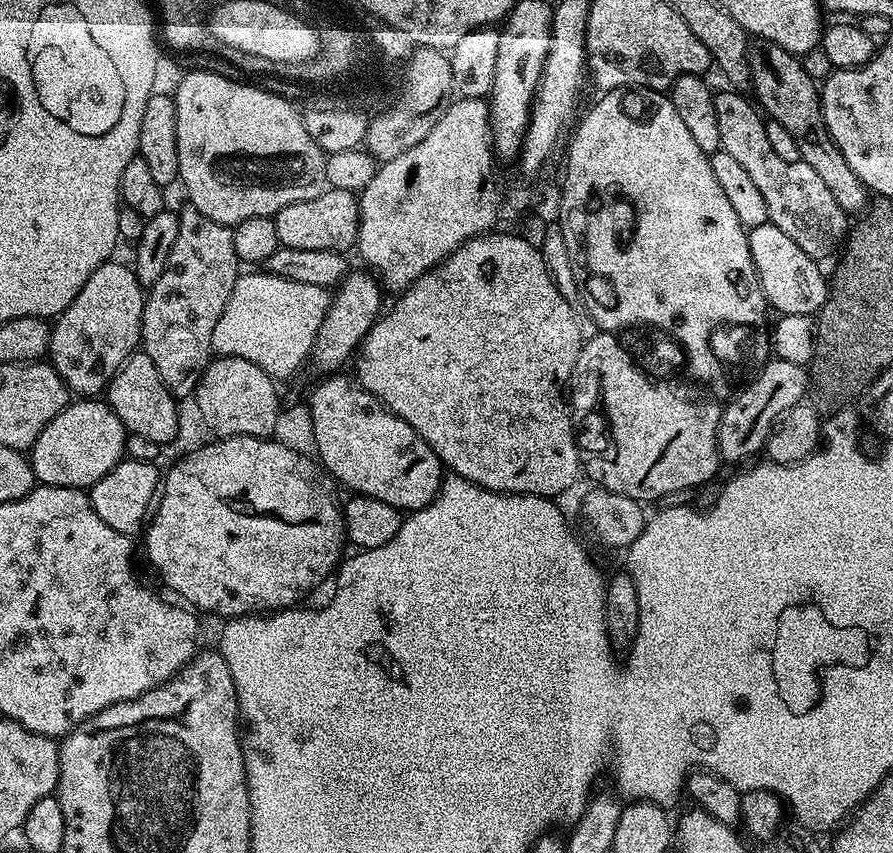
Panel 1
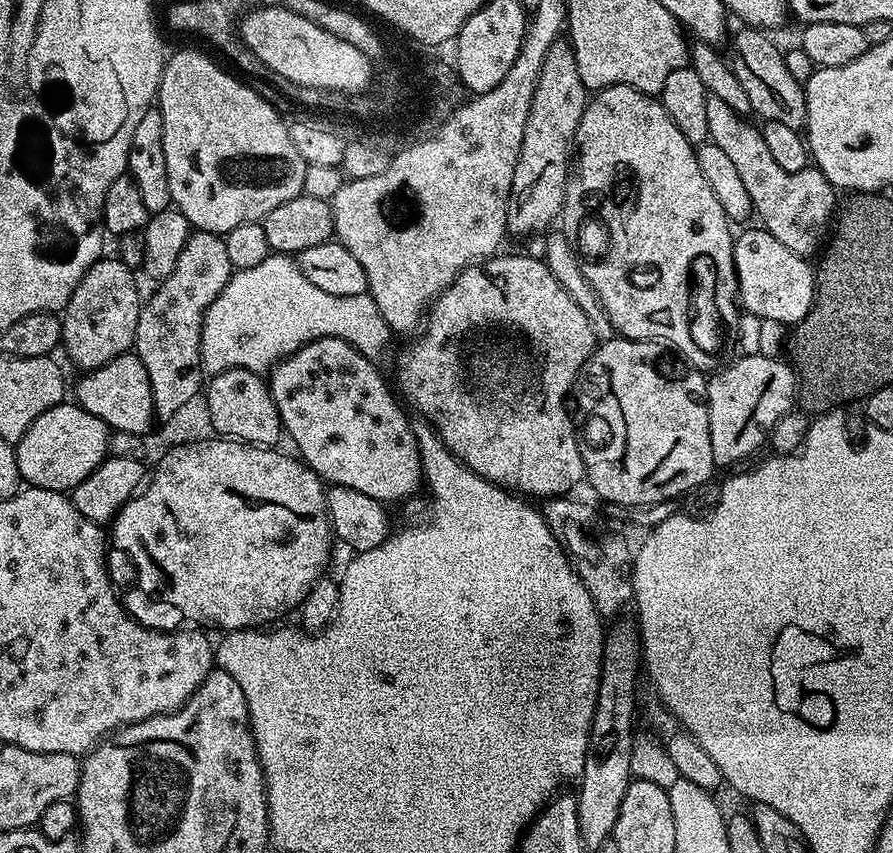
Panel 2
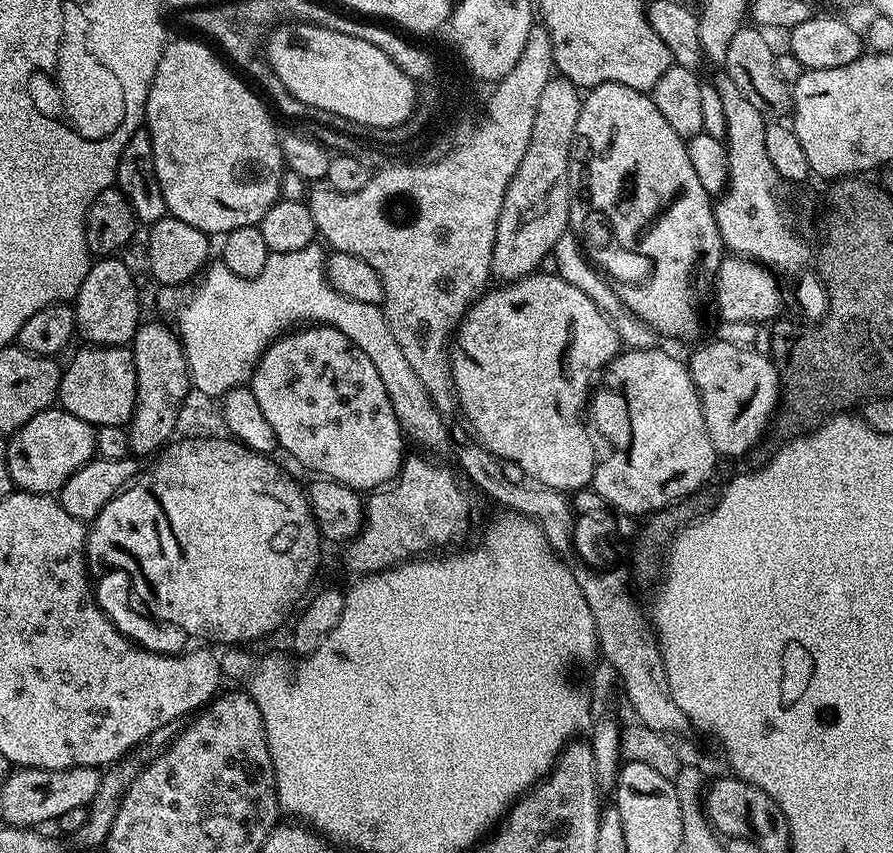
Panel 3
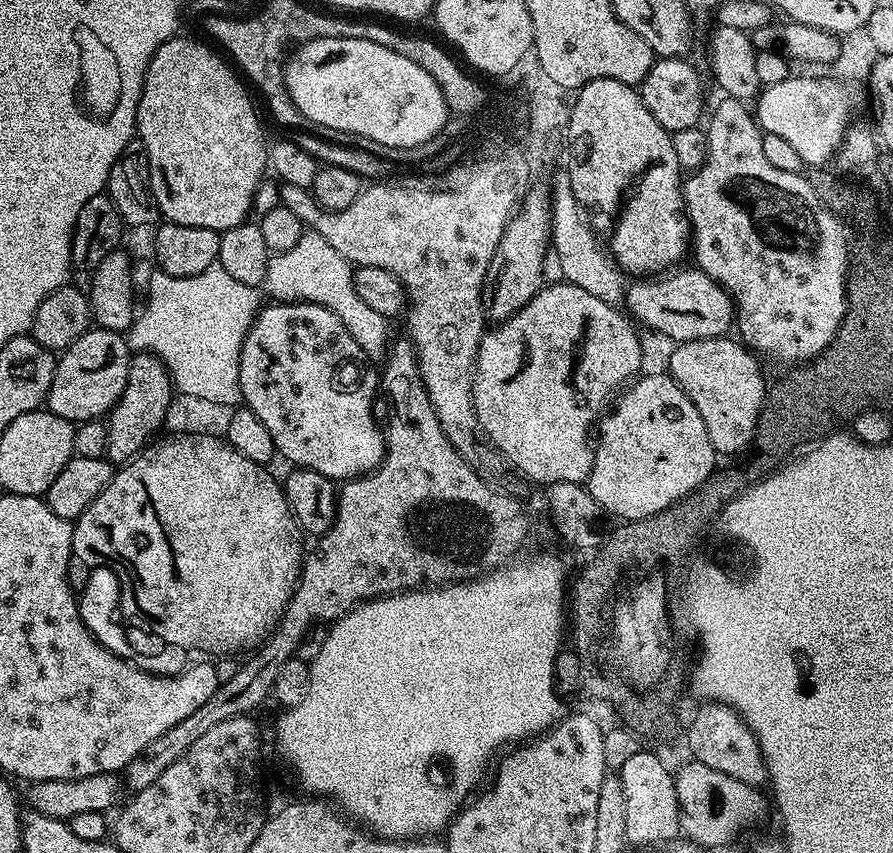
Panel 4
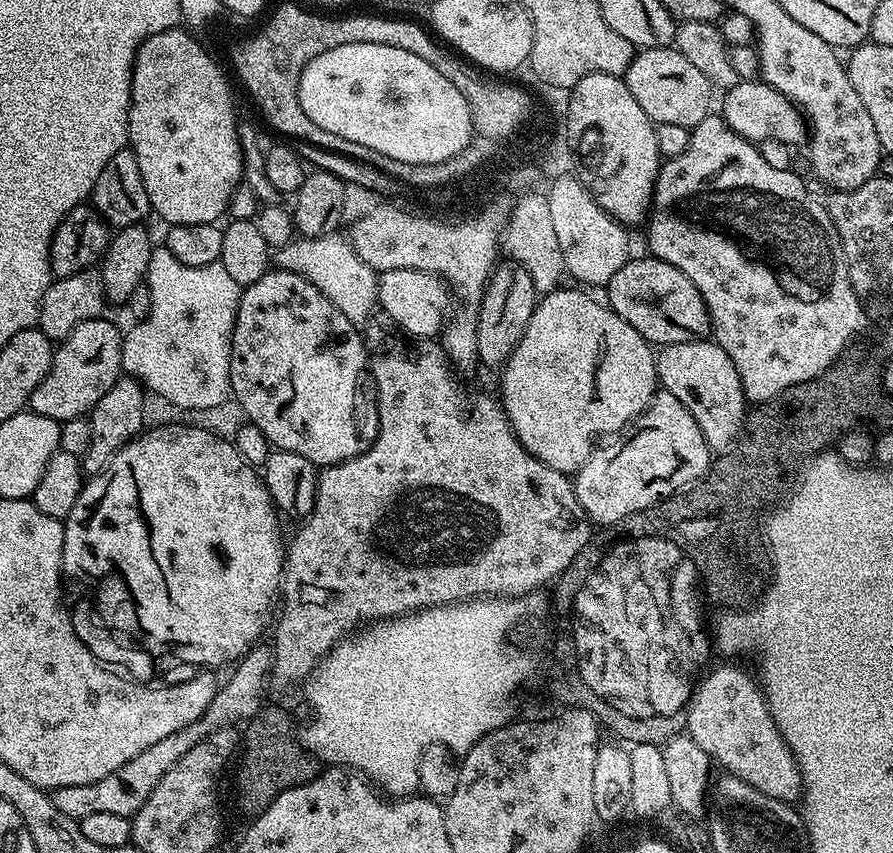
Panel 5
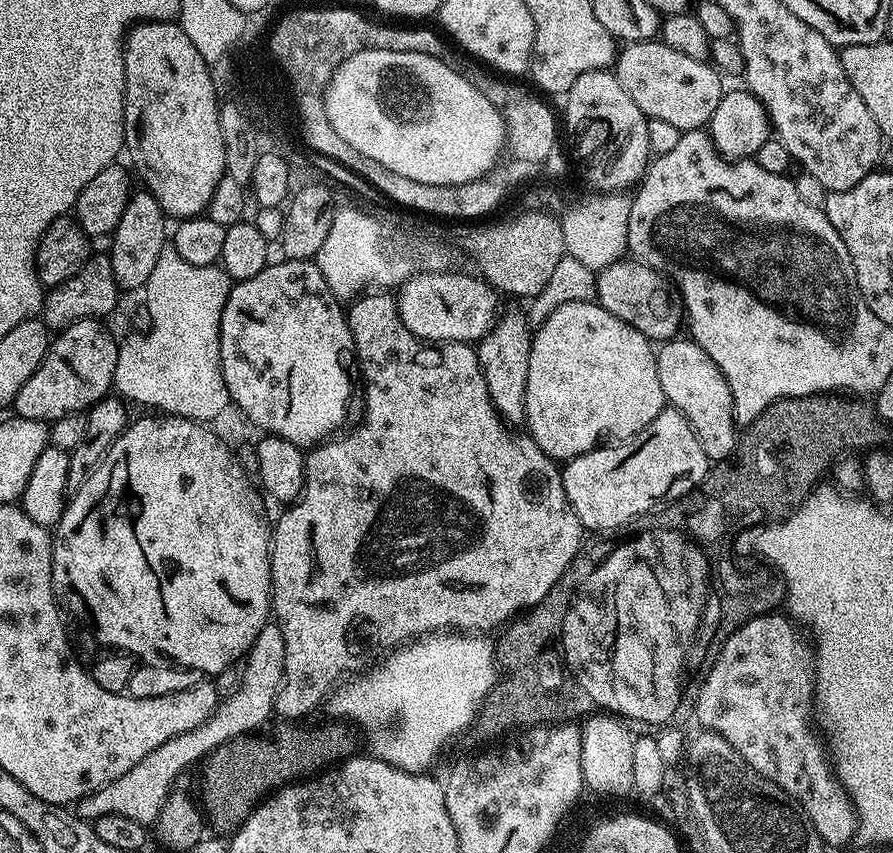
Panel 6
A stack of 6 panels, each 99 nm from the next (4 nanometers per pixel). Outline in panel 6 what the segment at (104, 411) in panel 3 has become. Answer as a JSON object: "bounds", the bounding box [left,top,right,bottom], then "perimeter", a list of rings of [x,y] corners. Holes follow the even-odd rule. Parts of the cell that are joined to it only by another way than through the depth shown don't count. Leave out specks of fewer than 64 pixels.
{"bounds":[14,319,118,422],"perimeter":[[[99,319],[79,320],[68,328],[57,331],[48,345],[48,353],[42,358],[38,370],[14,401],[15,415],[51,422],[66,414],[87,413],[93,404],[113,391],[114,366],[118,366],[117,337],[112,337],[103,328]]]}

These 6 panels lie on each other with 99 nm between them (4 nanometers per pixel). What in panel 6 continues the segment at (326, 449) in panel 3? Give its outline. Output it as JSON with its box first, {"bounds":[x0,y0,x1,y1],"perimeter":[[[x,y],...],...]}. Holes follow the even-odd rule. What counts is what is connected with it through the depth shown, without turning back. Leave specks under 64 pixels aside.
{"bounds":[220,259,354,446],"perimeter":[[[315,259],[311,260],[285,260],[280,264],[269,263],[254,278],[237,280],[229,287],[226,306],[222,310],[222,322],[220,323],[220,365],[222,366],[222,378],[226,382],[228,399],[236,404],[246,414],[250,414],[250,422],[261,433],[269,436],[281,436],[286,442],[294,442],[301,446],[315,446],[331,437],[337,431],[336,427],[344,420],[344,407],[352,396],[352,380],[348,377],[348,367],[354,364],[354,349],[352,347],[352,331],[348,325],[348,318],[341,301],[326,286],[326,278],[322,278],[322,270],[318,270]]]}

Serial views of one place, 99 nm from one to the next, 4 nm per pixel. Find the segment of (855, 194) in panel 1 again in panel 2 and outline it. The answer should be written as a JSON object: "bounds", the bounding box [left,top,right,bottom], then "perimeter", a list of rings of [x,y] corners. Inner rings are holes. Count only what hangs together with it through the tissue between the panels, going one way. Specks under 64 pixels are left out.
{"bounds":[730,26,806,130],"perimeter":[[[751,26],[741,29],[730,40],[730,63],[738,82],[742,82],[742,90],[746,90],[746,98],[750,98],[752,112],[760,115],[761,121],[773,120],[797,130],[803,129],[806,125],[804,85],[796,81],[790,70],[786,70],[782,48],[768,37],[771,35],[767,31]]]}

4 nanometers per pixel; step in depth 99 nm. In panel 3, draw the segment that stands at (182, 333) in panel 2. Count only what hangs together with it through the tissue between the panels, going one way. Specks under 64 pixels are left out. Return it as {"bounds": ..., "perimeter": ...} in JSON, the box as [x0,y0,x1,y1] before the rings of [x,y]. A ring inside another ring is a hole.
{"bounds":[126,323,190,458],"perimeter":[[[141,323],[130,345],[136,367],[136,405],[126,431],[128,447],[136,458],[151,457],[173,439],[178,410],[190,391],[184,346],[175,331],[165,324]]]}

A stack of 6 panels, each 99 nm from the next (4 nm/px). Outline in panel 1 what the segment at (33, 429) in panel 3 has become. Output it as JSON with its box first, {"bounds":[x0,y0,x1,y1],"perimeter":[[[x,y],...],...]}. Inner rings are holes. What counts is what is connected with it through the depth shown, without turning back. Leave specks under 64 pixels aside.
{"bounds":[30,398,125,490],"perimeter":[[[80,398],[63,408],[38,434],[30,449],[32,469],[41,485],[87,490],[125,459],[125,439],[124,423],[111,406],[100,398]]]}

